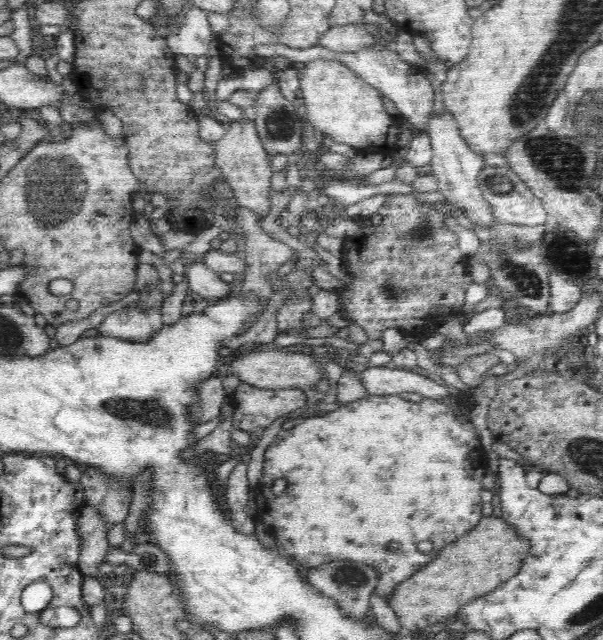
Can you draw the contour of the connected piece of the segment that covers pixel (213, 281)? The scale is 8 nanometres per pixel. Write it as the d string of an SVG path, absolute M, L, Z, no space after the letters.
M194 258L186 268L191 297L206 299L226 298L231 291L230 283L222 281L219 273L210 270L200 259Z

